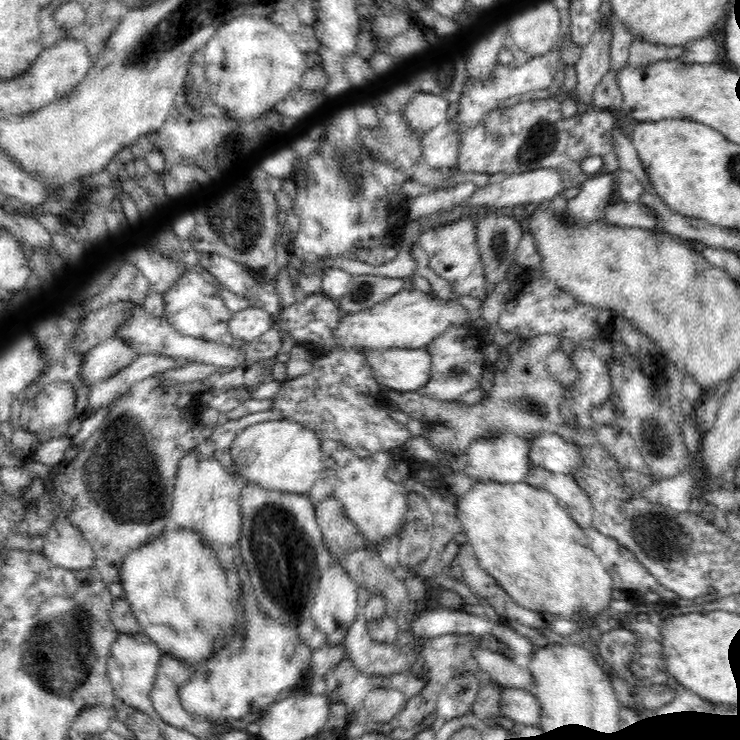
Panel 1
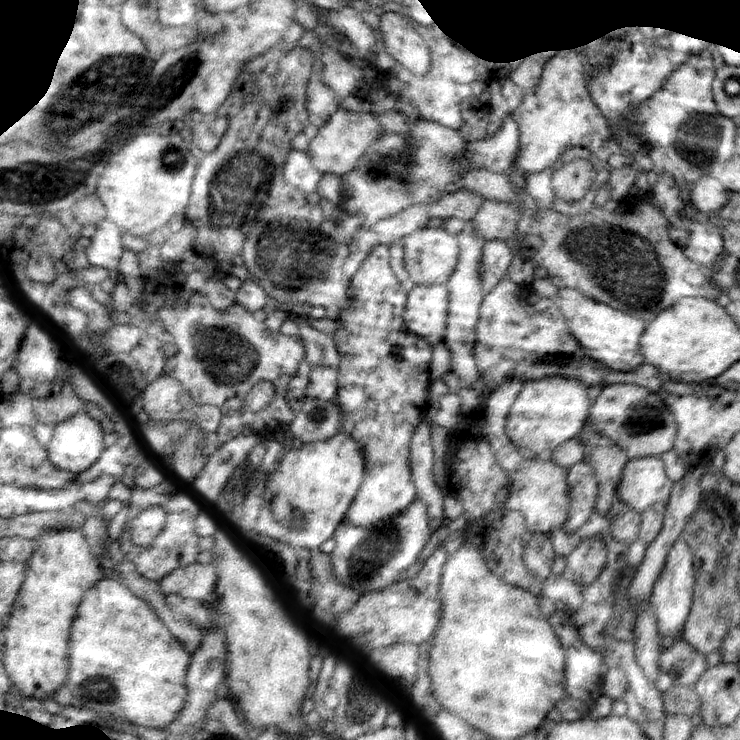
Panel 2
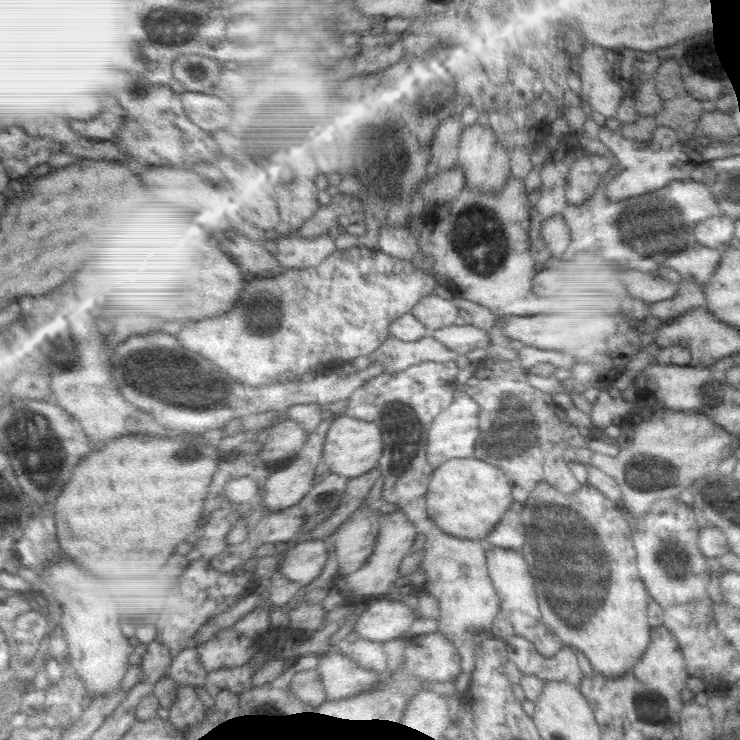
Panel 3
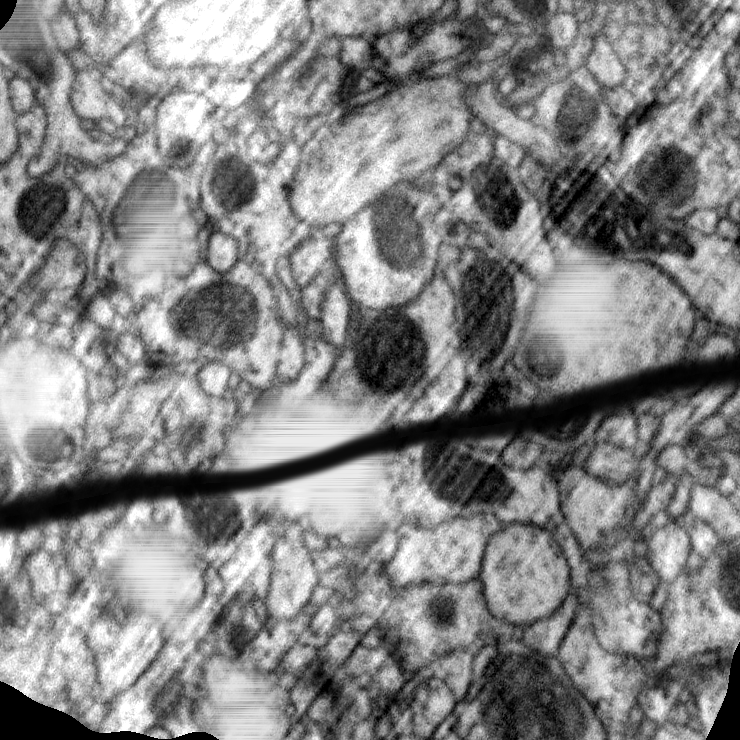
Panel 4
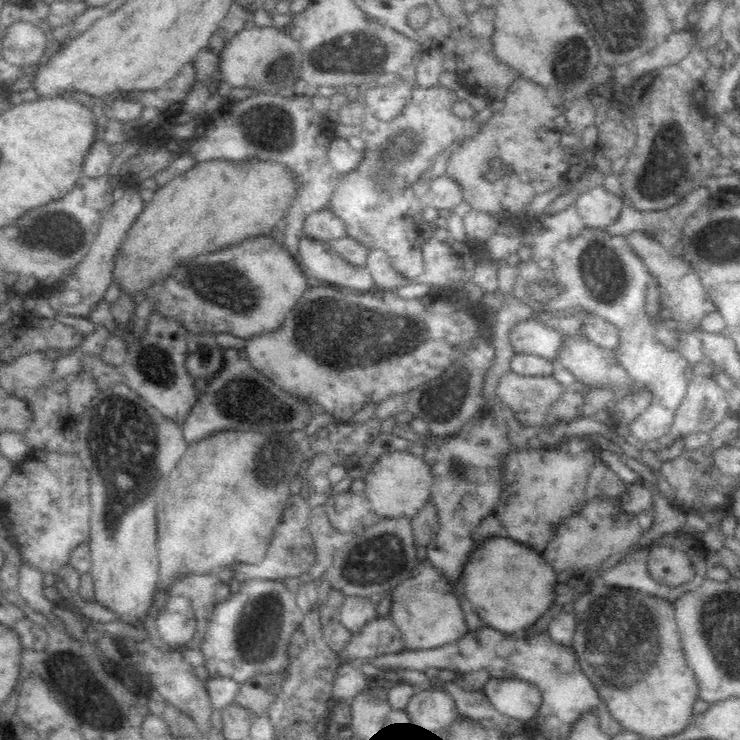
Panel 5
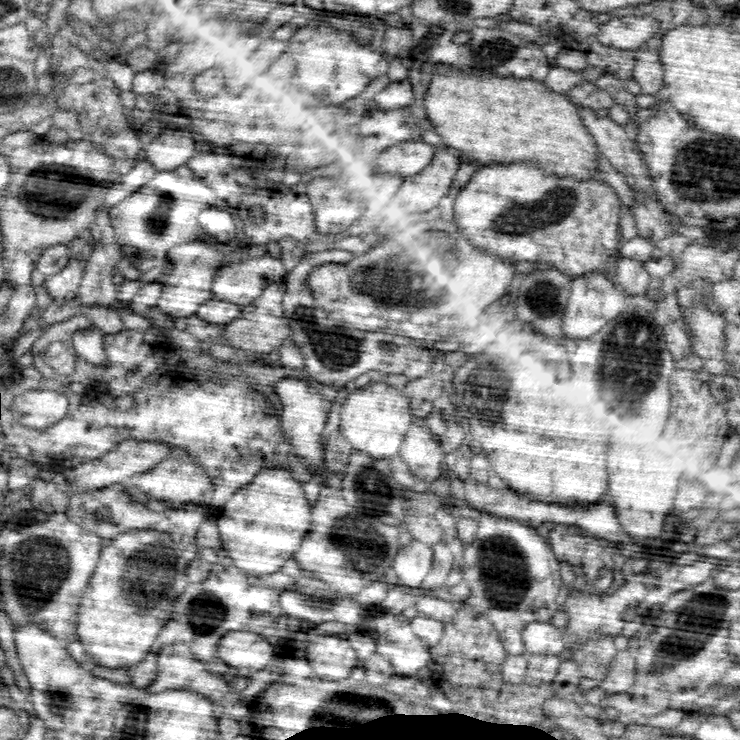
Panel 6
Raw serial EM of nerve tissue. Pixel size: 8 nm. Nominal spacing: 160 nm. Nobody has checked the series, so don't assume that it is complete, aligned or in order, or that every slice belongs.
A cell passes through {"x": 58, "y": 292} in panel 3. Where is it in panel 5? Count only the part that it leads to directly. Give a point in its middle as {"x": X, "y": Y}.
{"x": 154, "y": 369}

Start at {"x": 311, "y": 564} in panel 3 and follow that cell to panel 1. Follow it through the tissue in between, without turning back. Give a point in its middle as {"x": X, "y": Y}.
{"x": 338, "y": 606}

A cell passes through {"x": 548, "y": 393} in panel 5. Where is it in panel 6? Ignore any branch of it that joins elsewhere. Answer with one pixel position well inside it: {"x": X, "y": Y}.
{"x": 263, "y": 328}

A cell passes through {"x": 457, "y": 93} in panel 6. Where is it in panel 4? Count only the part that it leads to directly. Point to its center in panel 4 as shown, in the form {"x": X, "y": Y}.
{"x": 348, "y": 164}

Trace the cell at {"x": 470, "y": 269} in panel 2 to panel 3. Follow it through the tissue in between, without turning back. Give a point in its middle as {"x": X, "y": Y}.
{"x": 187, "y": 396}

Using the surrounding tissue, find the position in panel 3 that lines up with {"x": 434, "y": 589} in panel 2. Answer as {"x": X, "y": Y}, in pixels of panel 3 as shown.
{"x": 152, "y": 446}

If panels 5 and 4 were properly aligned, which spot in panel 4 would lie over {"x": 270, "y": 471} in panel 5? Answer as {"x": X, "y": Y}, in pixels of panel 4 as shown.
{"x": 541, "y": 363}

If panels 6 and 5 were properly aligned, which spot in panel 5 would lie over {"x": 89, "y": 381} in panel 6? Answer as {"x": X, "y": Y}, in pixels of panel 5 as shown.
{"x": 678, "y": 434}

